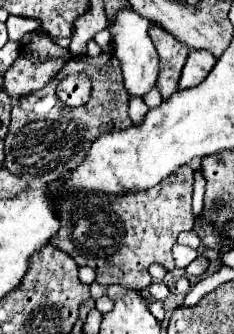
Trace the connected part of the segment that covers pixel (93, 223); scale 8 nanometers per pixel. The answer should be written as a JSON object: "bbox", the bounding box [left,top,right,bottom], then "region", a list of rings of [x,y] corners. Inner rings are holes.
{"bbox":[52,165,192,289],"region":[[[184,165],[172,177],[166,177],[160,181],[160,185],[146,189],[144,193],[134,193],[132,197],[68,197],[64,205],[60,205],[60,233],[52,237],[52,245],[58,249],[64,249],[74,257],[78,265],[88,265],[96,271],[96,283],[100,285],[128,285],[130,289],[146,289],[152,283],[152,277],[148,273],[148,267],[152,263],[164,265],[168,271],[172,271],[174,259],[172,259],[172,247],[176,243],[178,233],[190,231],[192,221],[192,167]]]}

